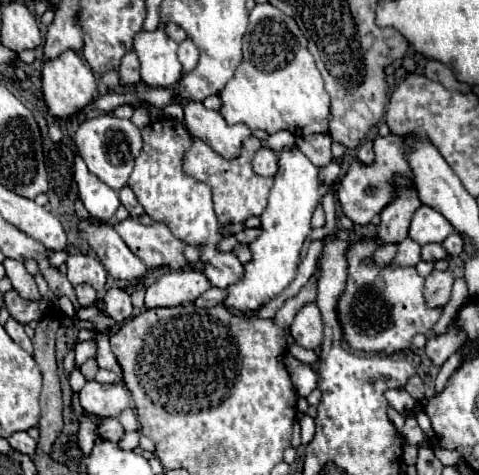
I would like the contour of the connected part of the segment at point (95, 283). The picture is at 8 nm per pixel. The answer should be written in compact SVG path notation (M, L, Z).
M82 253L80 255L70 255L66 265L68 265L68 281L72 285L88 283L96 291L104 289L106 271L104 271L100 259L94 253L90 253L90 255L82 255Z

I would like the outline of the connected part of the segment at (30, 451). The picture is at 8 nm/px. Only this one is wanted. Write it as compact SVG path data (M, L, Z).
M18 431L14 435L8 437L8 443L20 451L20 453L26 453L26 455L34 455L34 449L36 449L36 441L26 433L26 431Z

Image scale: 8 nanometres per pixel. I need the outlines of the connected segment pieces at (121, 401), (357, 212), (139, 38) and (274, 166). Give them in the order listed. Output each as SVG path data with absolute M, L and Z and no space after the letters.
M86 381L78 397L86 413L98 415L120 415L130 405L128 393L120 383L102 385L98 381Z
M390 133L388 137L376 137L374 139L374 151L376 151L376 161L372 165L350 165L348 173L340 179L338 187L338 201L342 207L342 213L352 219L352 223L358 225L368 225L374 215L378 215L392 199L394 199L394 185L392 177L396 173L406 175L412 179L412 171L408 167L408 161L404 159L404 143L398 135Z
M162 29L140 31L134 37L134 51L140 59L142 81L150 87L172 87L182 77L182 65L176 57L178 43Z
M260 147L254 155L252 165L258 175L274 175L278 171L278 155L268 147Z

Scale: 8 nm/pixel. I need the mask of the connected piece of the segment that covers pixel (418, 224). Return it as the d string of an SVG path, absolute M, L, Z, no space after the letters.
M422 205L410 223L410 239L414 239L418 245L426 245L426 243L442 243L450 233L452 233L452 225L446 221L444 215L440 215L438 211L434 211L432 207Z

